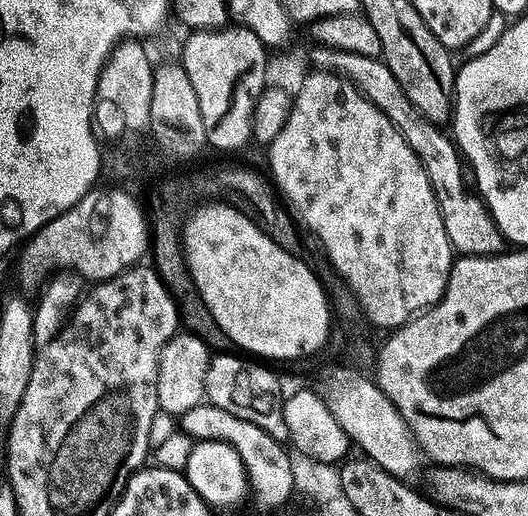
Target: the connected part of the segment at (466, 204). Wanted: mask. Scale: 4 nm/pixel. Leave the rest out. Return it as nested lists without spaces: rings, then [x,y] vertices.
[[[316,47],[315,65],[316,69],[324,72],[334,73],[342,76],[343,79],[351,81],[367,99],[374,102],[381,111],[397,126],[397,130],[405,139],[407,144],[421,158],[425,170],[429,174],[429,182],[433,182],[433,190],[437,194],[437,202],[441,206],[441,218],[445,218],[445,234],[449,234],[449,242],[456,252],[463,248],[463,212],[471,216],[471,224],[475,228],[487,228],[491,232],[491,227],[496,225],[480,197],[472,194],[467,196],[467,184],[463,181],[465,173],[465,161],[455,146],[454,139],[447,136],[442,127],[430,124],[418,110],[405,98],[397,78],[387,69],[382,59],[373,57],[361,57],[355,53],[338,52],[337,49]]]

